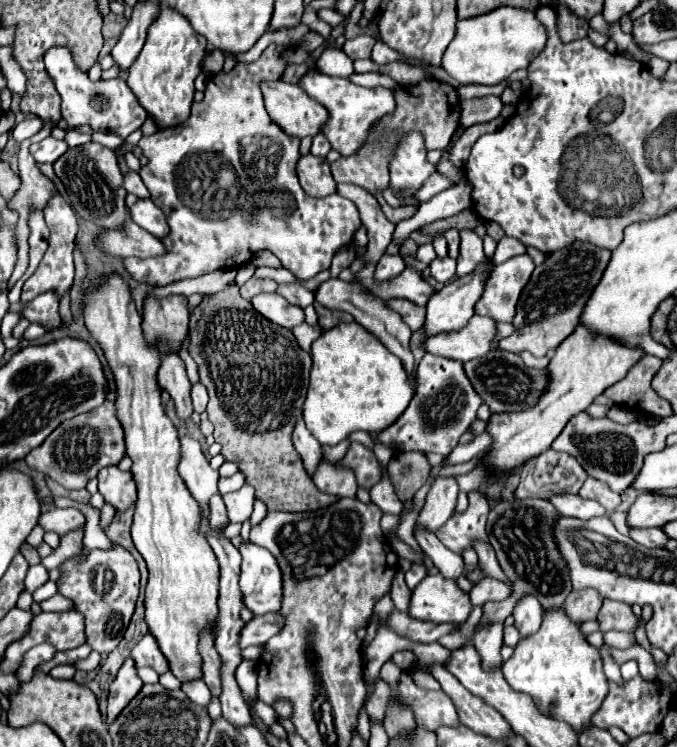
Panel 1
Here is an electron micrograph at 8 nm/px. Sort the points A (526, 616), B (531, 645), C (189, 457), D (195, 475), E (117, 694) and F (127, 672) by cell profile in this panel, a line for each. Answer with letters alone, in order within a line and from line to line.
A
B
C D
E F

